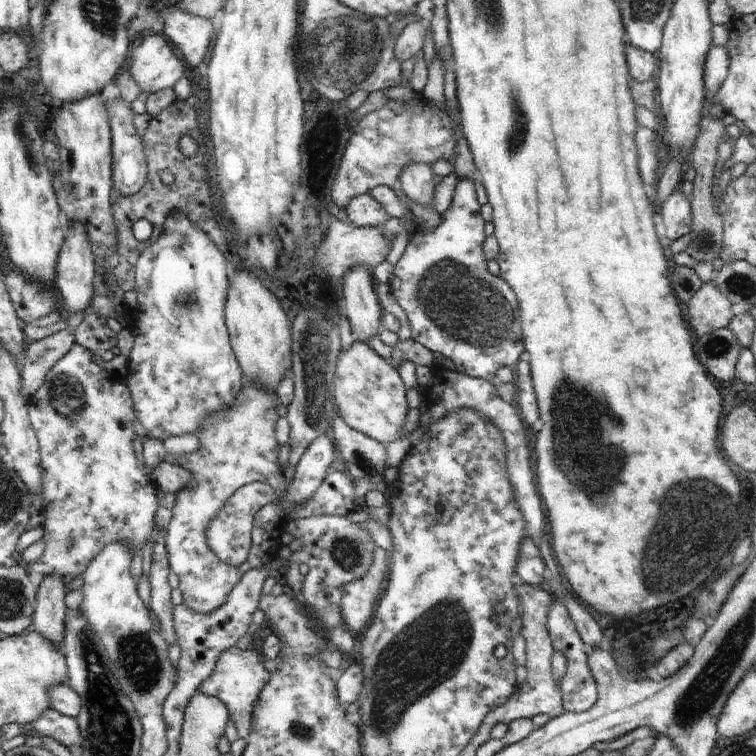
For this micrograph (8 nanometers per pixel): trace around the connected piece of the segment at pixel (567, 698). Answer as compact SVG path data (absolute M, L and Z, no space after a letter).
M556 598L549 606L547 627L553 647L556 651L560 651L560 654L563 654L564 658L567 660L565 675L562 677L559 684L562 698L564 699L565 711L581 713L582 711L592 708L592 705L597 701L597 686L592 671L588 666L589 650L577 633L567 608Z

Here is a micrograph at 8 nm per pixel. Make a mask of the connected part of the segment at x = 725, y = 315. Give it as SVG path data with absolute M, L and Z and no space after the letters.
M714 280L702 283L700 290L687 302L690 326L698 335L727 327L734 318L730 311L732 303L716 286Z

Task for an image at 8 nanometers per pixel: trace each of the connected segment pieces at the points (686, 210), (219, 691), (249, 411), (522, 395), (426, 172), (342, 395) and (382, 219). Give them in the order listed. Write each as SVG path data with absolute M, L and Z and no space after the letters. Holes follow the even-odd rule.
M680 184L663 202L662 218L666 228L666 242L690 234L692 224L690 197L682 194Z
M252 645L248 650L234 646L219 656L215 674L199 686L201 693L220 699L228 709L229 717L236 726L239 738L247 740L251 727L253 708L263 686L268 684L271 673L264 668L264 658Z
M247 380L232 404L204 417L199 422L195 435L200 442L200 447L191 453L173 455L178 465L185 468L192 475L192 478L183 489L175 492L175 503L171 509L173 515L165 530L165 545L171 572L177 574L179 578L179 589L183 594L183 603L193 611L209 613L216 610L226 602L230 591L236 586L241 576L244 576L250 569L266 566L274 558L278 558L278 552L283 546L281 535L284 532L284 518L281 516L282 508L277 502L285 493L286 480L283 470L277 463L278 452L282 445L274 438L274 426L279 418L278 413L276 413L278 404L280 403L277 401L277 393L265 389L258 381ZM248 483L269 484L275 490L277 498L272 505L263 506L256 511L251 530L249 556L241 566L232 566L221 561L217 554L208 548L204 531L206 525L216 516L220 508L225 506L225 500L228 500L230 495L233 495L242 485Z
M520 360L516 364L518 378L516 378L517 393L516 407L524 420L526 426L531 427L539 418L539 408L537 405L537 396L533 387L530 365L526 360Z
M410 161L401 168L397 186L414 202L422 206L431 205L436 185L434 176L430 165Z
M355 340L351 346L340 349L335 366L333 389L334 401L337 406L336 414L342 417L342 420L345 420L350 428L377 440L385 446L400 437L406 436L402 435L402 426L404 426L406 413L410 408L407 404L407 390L404 388L398 371L388 364L384 358L378 356L368 343Z
M369 193L354 197L345 210L351 222L358 227L380 227L391 218L388 211Z

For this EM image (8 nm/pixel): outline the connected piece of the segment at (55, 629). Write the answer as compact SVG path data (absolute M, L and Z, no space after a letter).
M53 572L44 576L36 593L35 611L31 628L44 635L44 638L62 646L64 638L65 610L64 586L68 583L60 573Z

